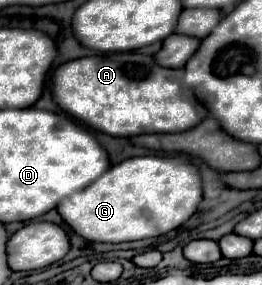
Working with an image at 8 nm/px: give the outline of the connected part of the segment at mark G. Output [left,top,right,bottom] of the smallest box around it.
[57,157,203,243]

